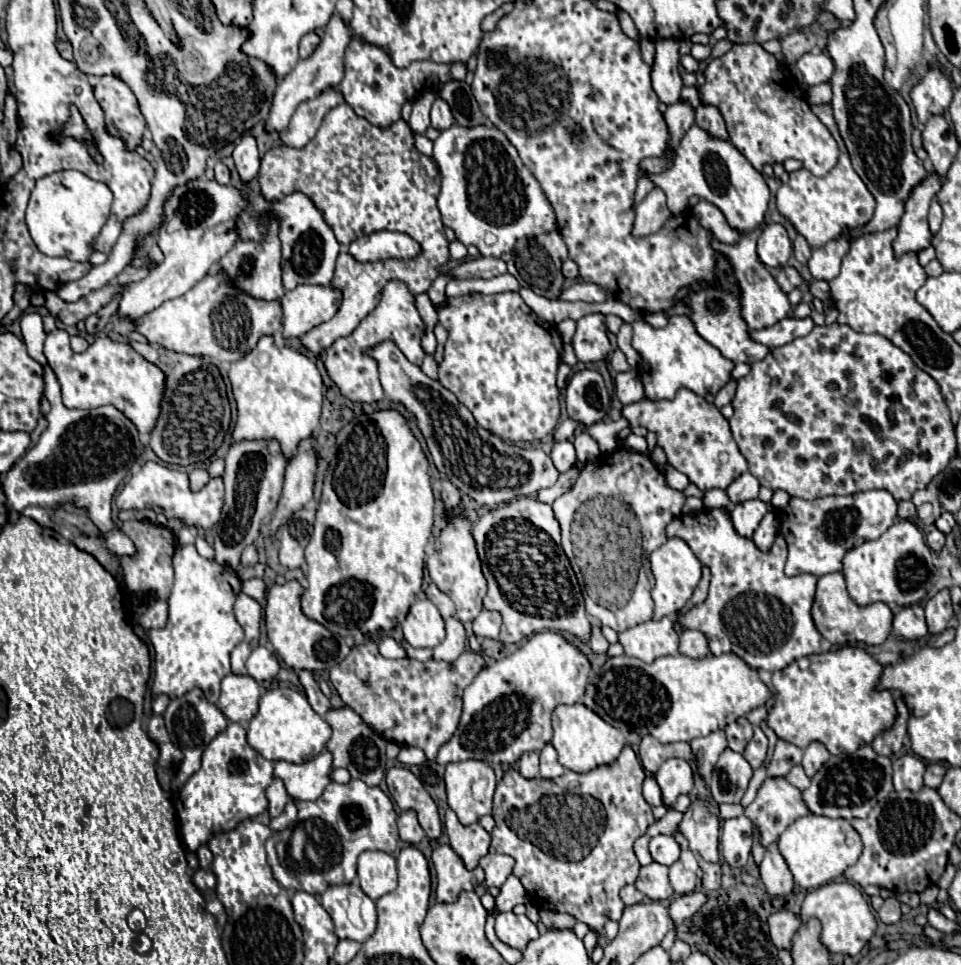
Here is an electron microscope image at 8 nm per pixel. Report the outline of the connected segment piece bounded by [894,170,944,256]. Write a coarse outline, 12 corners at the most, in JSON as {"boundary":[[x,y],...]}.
{"boundary":[[928,170],[898,224],[894,252],[920,252],[932,240],[928,208],[944,176]]}

